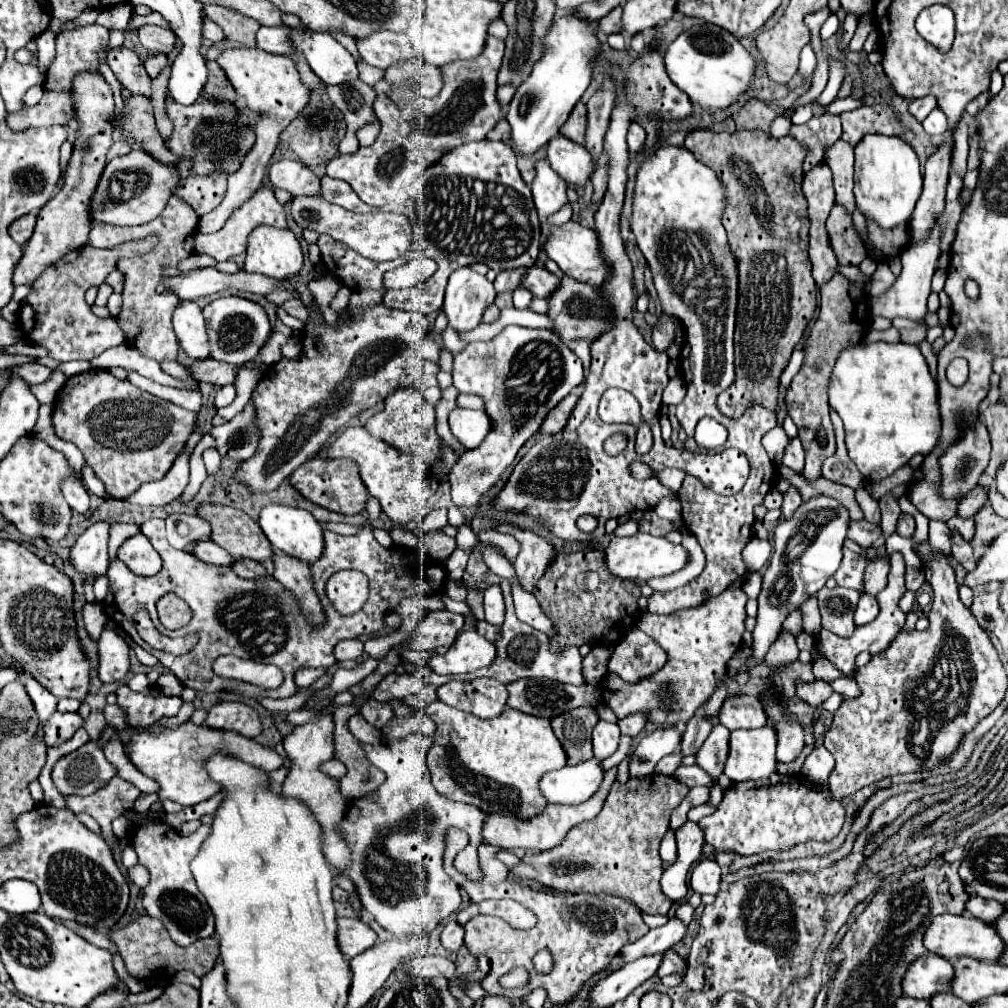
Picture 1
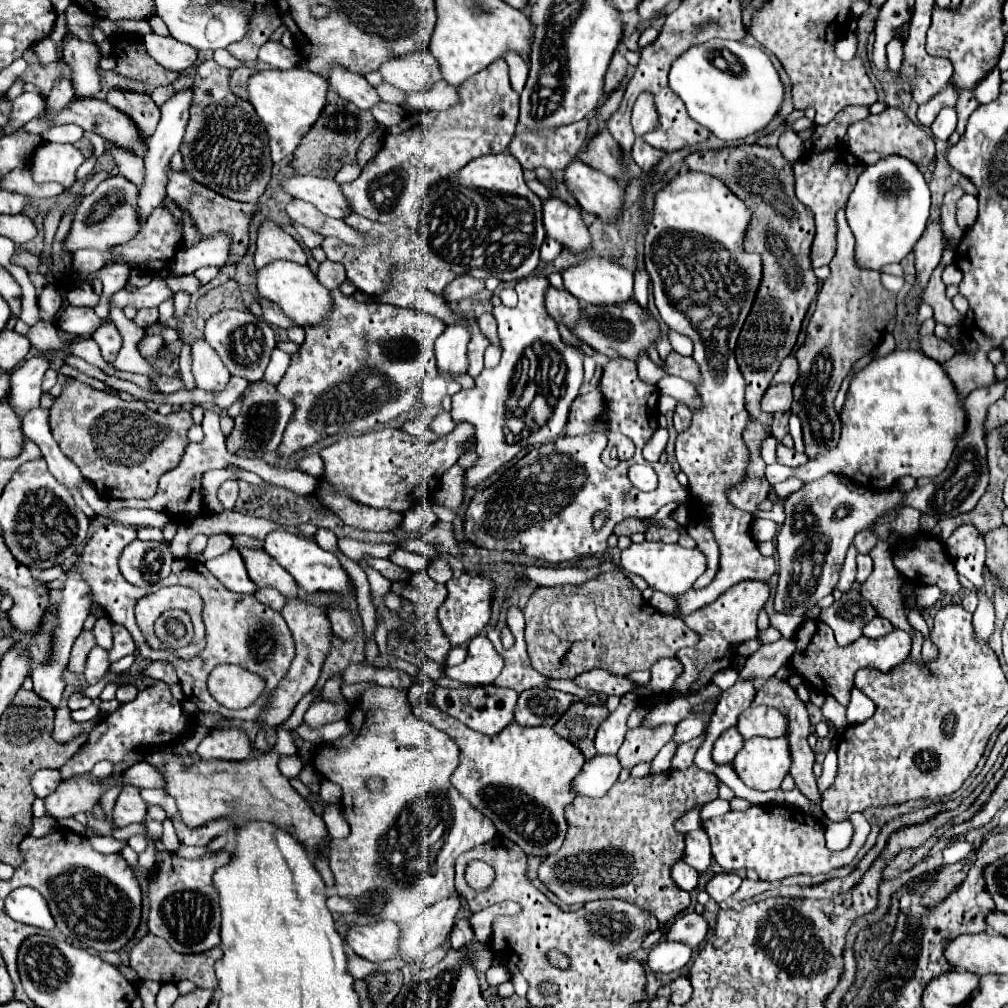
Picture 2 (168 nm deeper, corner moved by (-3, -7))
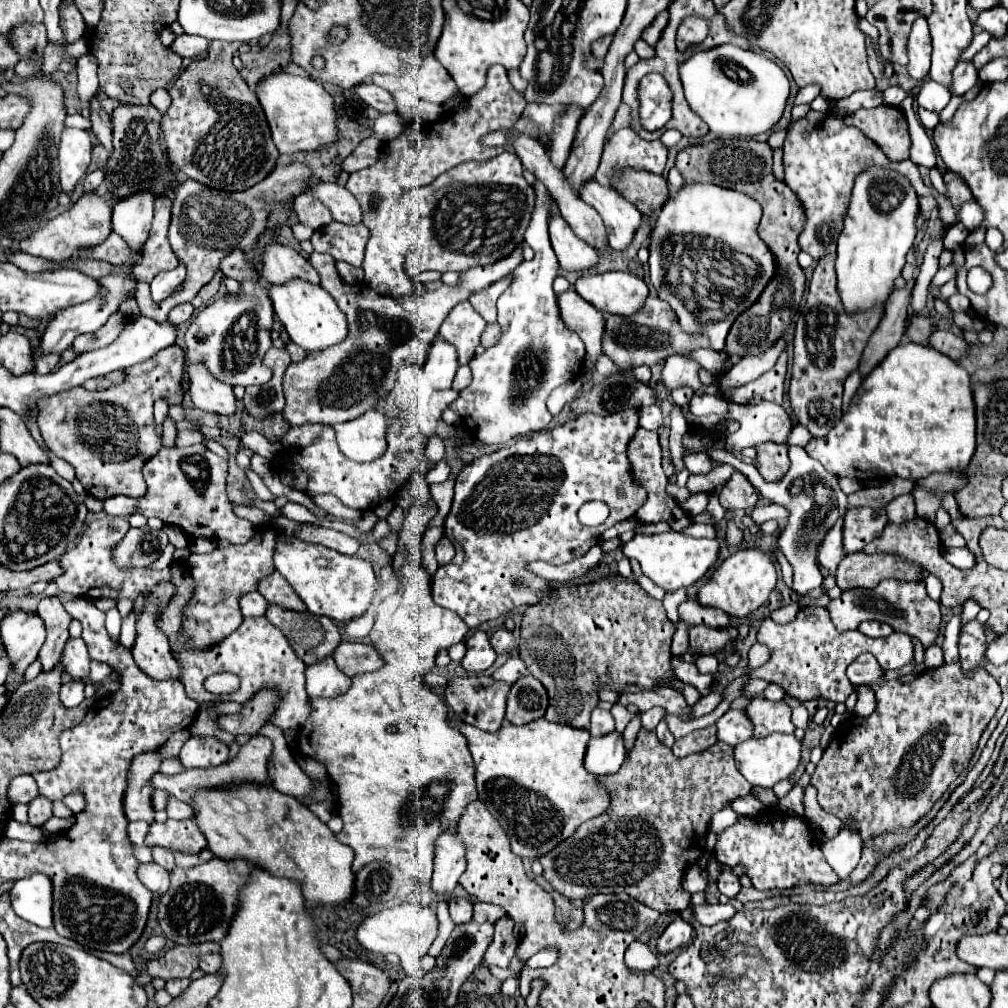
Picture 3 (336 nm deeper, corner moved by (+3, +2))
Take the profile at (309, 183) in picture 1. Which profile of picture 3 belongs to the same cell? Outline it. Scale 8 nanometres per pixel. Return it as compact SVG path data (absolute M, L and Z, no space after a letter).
M320 181L314 187L310 187L310 195L316 195L330 209L334 221L340 221L344 225L358 225L362 221L362 211L358 207L358 201L344 187Z

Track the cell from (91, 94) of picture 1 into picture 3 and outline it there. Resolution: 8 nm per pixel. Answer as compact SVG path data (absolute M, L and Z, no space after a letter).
M62 1L62 7L60 7L62 15L60 15L60 23L62 23L62 29L64 29L64 35L66 35L66 41L68 43L76 43L82 35L84 35L84 29L86 29L86 23L76 7L76 3L64 3Z

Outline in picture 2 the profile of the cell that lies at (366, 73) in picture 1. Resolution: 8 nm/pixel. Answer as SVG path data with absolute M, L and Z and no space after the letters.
M386 82L378 84L378 86L376 86L376 92L378 92L378 96L380 96L384 102L404 104L404 92L398 90L398 88L394 88L394 86L390 86L390 84L386 84Z

